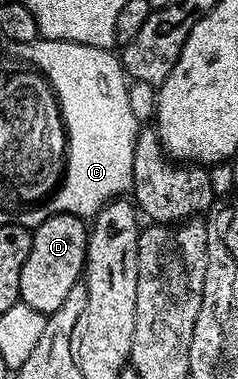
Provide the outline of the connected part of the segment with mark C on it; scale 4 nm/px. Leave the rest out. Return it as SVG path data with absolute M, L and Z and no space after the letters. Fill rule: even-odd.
M67 40L22 44L16 50L22 56L36 58L37 64L41 64L53 78L55 88L60 89L64 108L67 108L64 110L64 122L69 127L70 148L66 153L72 162L69 180L65 180L58 200L50 204L49 208L42 208L32 214L19 211L17 223L33 230L58 212L71 212L74 216L93 218L105 204L125 197L134 186L132 158L140 123L138 124L138 116L130 105L131 85L124 75L121 59L105 48Z

